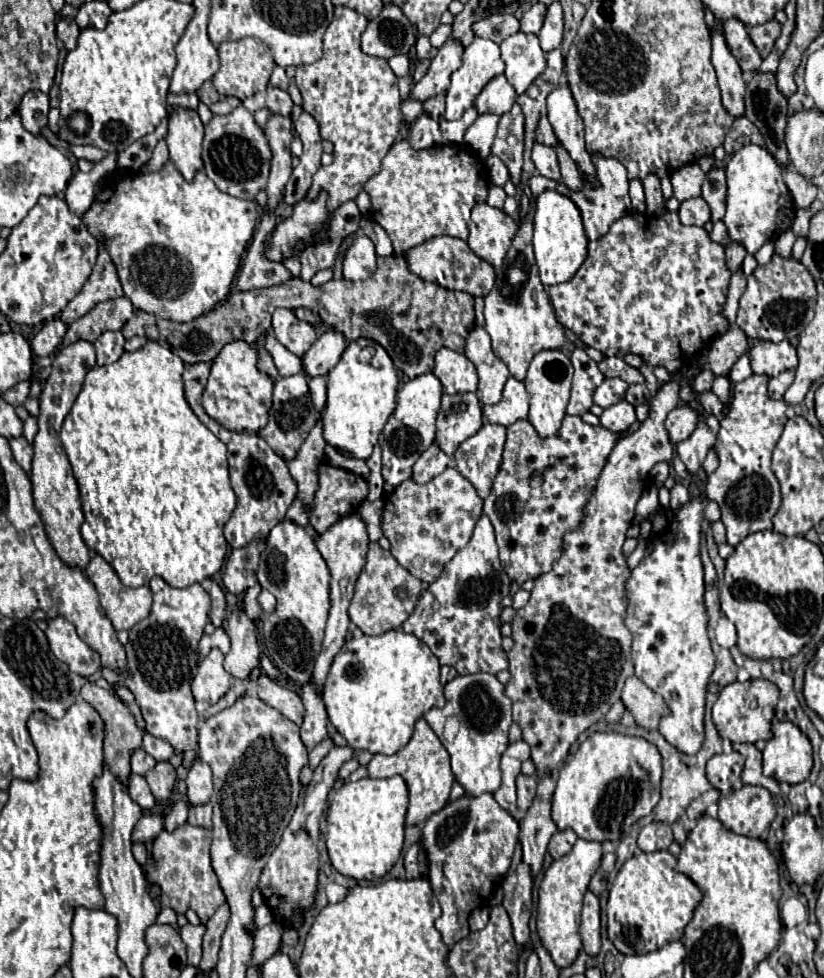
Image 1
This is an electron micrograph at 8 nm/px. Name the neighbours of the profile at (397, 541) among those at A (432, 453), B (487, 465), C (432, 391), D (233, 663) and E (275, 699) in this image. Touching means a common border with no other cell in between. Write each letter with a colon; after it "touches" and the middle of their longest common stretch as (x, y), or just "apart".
A: touches (431, 478)
B: touches (469, 481)
C: touches (397, 486)
D: apart
E: apart

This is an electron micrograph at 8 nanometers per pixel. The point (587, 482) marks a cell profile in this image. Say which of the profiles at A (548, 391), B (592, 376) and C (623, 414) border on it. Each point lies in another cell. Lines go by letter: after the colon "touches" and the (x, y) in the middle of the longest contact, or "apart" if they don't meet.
A: touches (548, 435)
B: touches (575, 415)
C: touches (612, 429)

